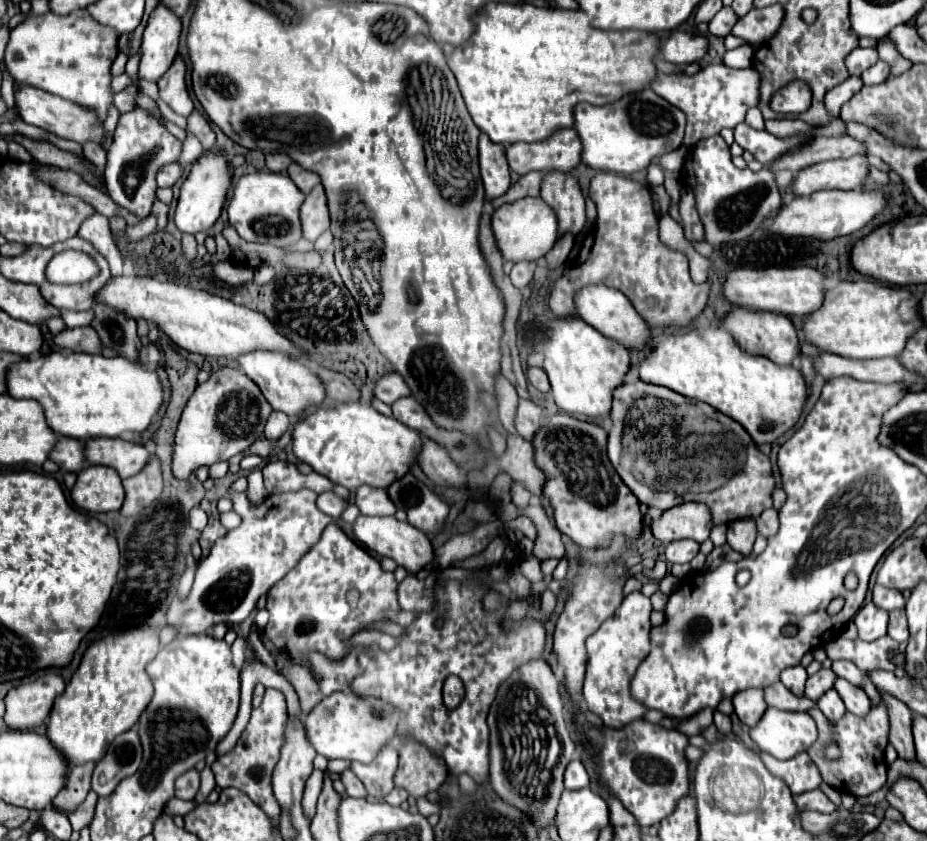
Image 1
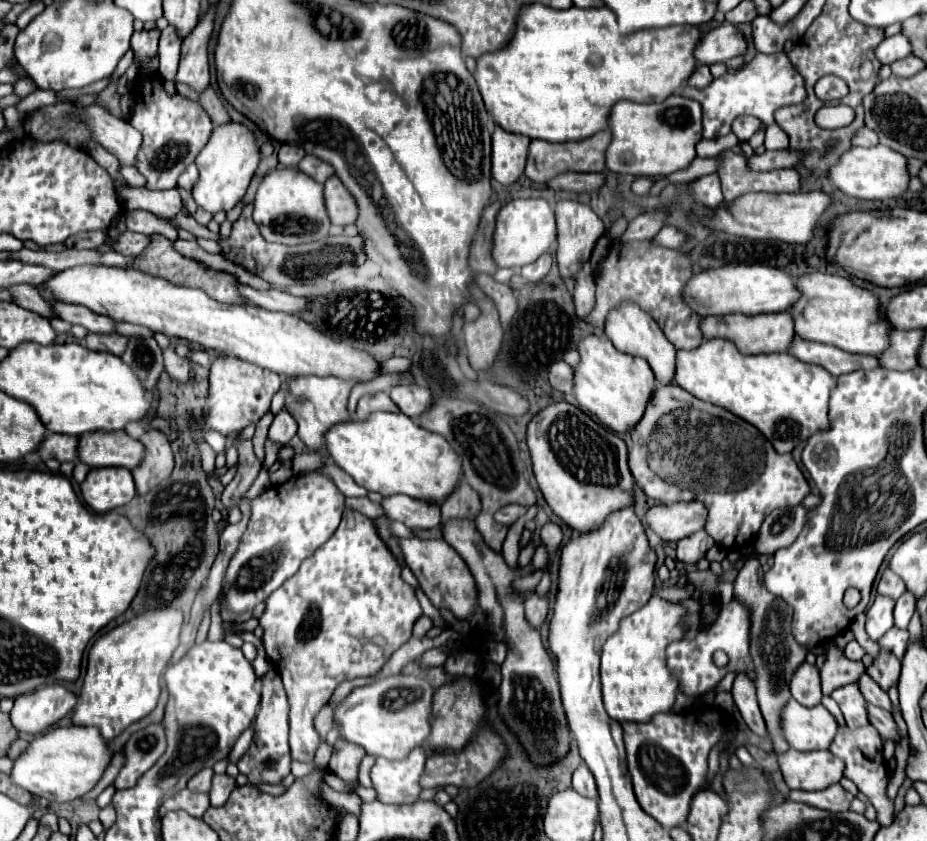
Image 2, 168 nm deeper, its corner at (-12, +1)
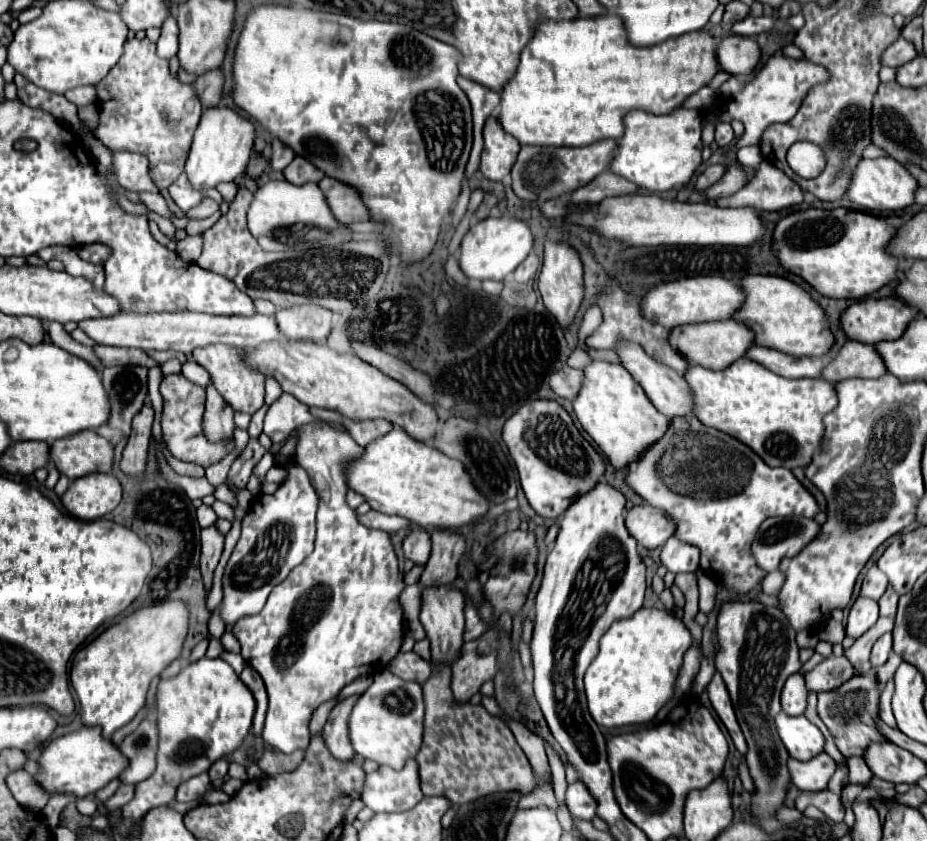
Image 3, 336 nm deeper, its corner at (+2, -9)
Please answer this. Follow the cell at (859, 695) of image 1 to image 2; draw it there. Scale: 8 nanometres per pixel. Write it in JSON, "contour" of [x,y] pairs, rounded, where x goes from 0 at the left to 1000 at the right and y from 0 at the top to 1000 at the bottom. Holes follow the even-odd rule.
{"contour":[[[934,836],[934,843],[936,843],[939,860],[951,872],[954,881],[956,879],[969,881],[969,867],[967,867],[967,860],[962,855],[962,848],[954,848],[954,843],[949,843],[945,838],[936,838],[936,836]]]}

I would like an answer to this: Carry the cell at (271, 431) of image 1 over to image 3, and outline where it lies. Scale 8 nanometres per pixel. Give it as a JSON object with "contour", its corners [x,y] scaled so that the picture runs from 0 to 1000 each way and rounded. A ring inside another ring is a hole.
{"contour":[[[287,451],[287,482],[293,482],[304,470],[304,460],[298,451]]]}

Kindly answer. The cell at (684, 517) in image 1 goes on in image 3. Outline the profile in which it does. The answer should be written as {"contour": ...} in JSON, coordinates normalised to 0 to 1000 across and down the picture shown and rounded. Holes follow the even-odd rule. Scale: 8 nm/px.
{"contour":[[[701,600],[682,603],[675,610],[675,627],[695,653],[714,650],[729,631],[727,617],[721,615],[714,605]]]}

